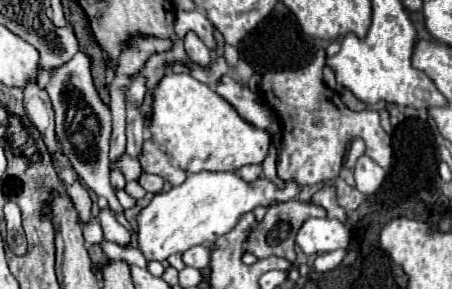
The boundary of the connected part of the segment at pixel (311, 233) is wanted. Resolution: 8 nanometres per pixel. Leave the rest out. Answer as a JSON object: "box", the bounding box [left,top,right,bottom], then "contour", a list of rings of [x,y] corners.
{"box":[296,218,348,256],"contour":[[[308,218],[296,234],[296,244],[308,256],[348,248],[348,242],[348,228],[342,222],[328,218]]]}

